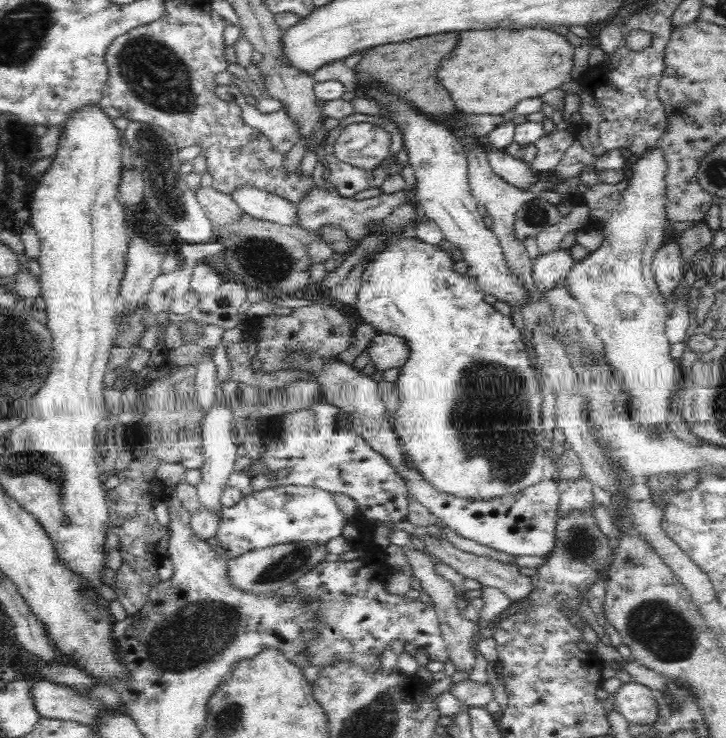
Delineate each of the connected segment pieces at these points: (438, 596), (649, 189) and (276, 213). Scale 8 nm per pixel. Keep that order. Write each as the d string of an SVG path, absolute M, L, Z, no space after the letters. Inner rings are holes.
M410 547L404 548L404 553L411 564L415 578L422 584L422 589L430 596L432 604L437 612L438 620L441 624L441 631L446 641L446 648L449 652L449 658L454 662L455 670L458 672L472 672L474 668L475 655L470 647L471 639L475 630L477 630L478 623L469 624L456 607L456 594L454 588L448 583L445 578L442 578L436 571L432 556L418 549Z
M657 146L633 164L629 185L615 212L603 226L601 248L574 262L560 284L578 301L594 324L604 345L605 356L631 398L631 416L635 420L645 420L660 432L671 432L668 406L672 398L670 394L677 387L680 389L681 367L669 353L671 344L665 335L665 324L670 312L666 311L664 297L658 291L651 268L654 255L664 244L664 230L669 224L665 213L664 174L666 161ZM622 294L640 298L641 305L636 312L626 314L618 308L616 298Z
M240 184L230 192L234 203L242 212L258 220L269 220L276 224L296 225L296 209L292 203L274 193Z

